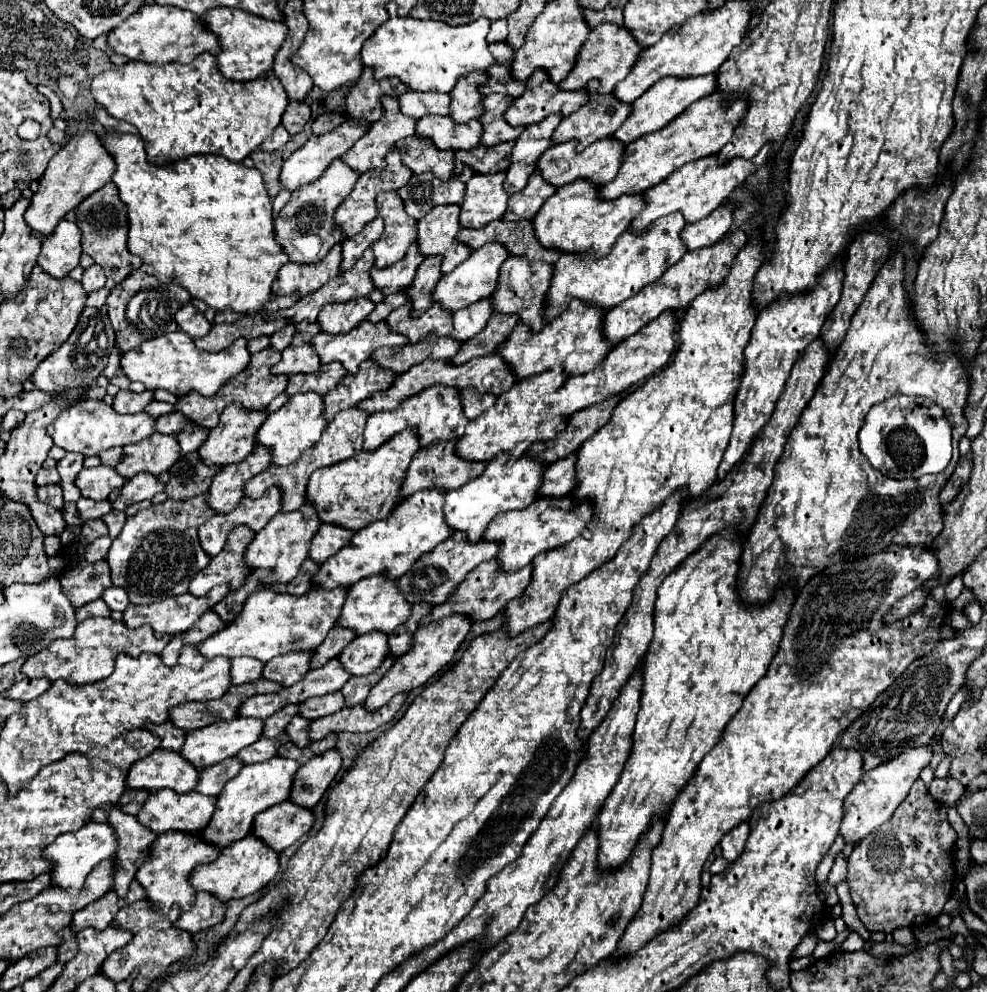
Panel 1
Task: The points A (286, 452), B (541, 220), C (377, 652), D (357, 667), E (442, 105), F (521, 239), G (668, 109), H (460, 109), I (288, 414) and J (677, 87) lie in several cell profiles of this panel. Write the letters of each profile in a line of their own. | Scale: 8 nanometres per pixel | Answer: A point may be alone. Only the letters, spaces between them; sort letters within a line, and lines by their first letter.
A I
B
C D
E
F
G J
H

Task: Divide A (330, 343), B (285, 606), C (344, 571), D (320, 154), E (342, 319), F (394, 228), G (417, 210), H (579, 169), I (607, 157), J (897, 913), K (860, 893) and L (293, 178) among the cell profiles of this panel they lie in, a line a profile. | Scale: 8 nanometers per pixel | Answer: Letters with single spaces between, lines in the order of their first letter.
A
B
C
D L
E
F
G
H I
J K

